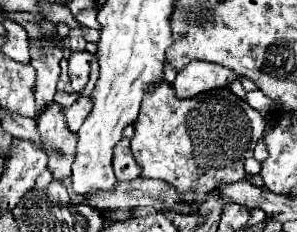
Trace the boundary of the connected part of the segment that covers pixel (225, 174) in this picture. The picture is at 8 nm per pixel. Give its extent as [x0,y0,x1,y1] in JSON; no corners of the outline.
[130,82,266,200]

